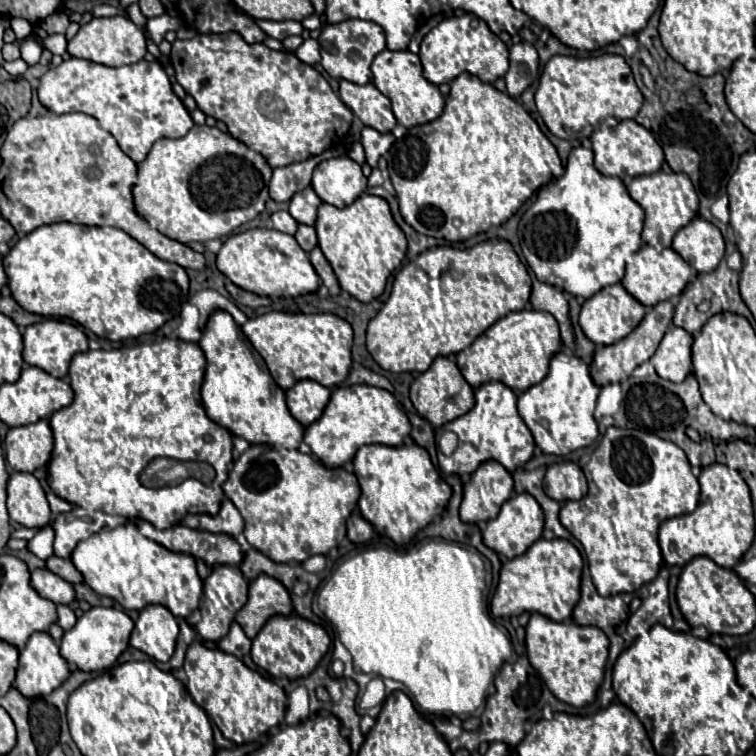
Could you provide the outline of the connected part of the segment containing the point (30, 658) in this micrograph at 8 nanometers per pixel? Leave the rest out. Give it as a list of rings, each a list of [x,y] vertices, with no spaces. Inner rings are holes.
[[[42,631],[34,633],[20,651],[20,665],[14,687],[26,699],[32,699],[52,693],[68,679],[68,675],[68,663],[60,655],[58,645],[46,631]]]

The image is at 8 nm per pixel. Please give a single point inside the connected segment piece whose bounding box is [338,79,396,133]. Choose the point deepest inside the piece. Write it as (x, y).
(372, 108)

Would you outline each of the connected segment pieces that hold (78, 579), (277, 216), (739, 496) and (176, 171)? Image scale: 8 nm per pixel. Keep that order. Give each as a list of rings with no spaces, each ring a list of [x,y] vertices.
[[[52,555],[52,557],[46,559],[46,569],[56,573],[58,577],[66,579],[72,585],[74,583],[82,583],[82,573],[78,573],[78,569],[74,567],[74,563],[70,559],[60,559],[60,557]]]
[[[276,211],[276,213],[272,213],[270,221],[272,221],[272,227],[278,229],[278,231],[282,231],[282,233],[294,235],[296,229],[298,229],[298,223],[292,219],[292,215],[288,211]]]
[[[726,465],[704,467],[700,477],[700,501],[696,511],[668,519],[660,525],[658,541],[666,565],[686,565],[694,557],[710,557],[718,567],[734,569],[754,539],[754,513],[750,489],[736,469]]]
[[[194,125],[188,135],[180,139],[158,139],[146,159],[138,163],[138,177],[132,189],[134,209],[142,219],[150,219],[162,235],[174,241],[206,243],[210,239],[230,235],[234,229],[252,221],[258,213],[264,211],[268,201],[270,175],[272,167],[266,163],[266,159],[250,151],[244,143],[236,141],[230,133],[222,133],[218,127]]]

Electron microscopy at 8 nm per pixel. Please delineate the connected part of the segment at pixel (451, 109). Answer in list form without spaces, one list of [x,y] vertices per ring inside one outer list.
[[[462,73],[450,83],[444,113],[438,119],[402,131],[386,153],[386,161],[404,221],[422,235],[452,243],[466,241],[492,225],[502,225],[532,197],[532,193],[564,173],[554,145],[526,109],[510,95],[500,93],[494,85],[470,73]]]

